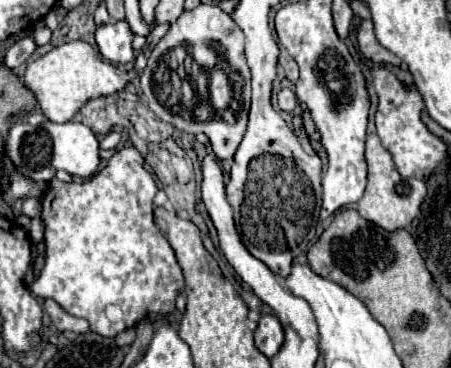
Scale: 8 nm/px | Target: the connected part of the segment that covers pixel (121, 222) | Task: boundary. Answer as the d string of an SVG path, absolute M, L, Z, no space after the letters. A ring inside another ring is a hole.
M125 146L115 152L107 166L85 182L67 184L53 178L49 182L49 190L41 198L47 260L39 278L31 284L31 290L39 298L53 298L69 314L85 318L93 332L109 338L133 328L137 320L143 320L151 312L173 312L175 298L183 290L183 274L173 248L153 222L155 194L155 180L143 168L143 156L133 146Z

